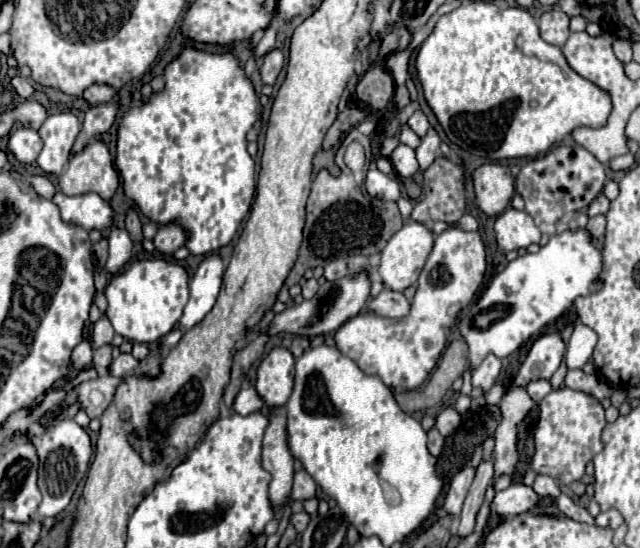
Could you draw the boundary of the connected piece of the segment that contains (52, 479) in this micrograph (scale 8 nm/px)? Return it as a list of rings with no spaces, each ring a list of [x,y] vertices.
[[[63,418],[41,436],[41,442],[39,442],[39,438],[35,440],[35,448],[37,448],[37,456],[39,456],[37,484],[39,484],[39,492],[43,496],[37,514],[41,518],[57,516],[59,512],[63,512],[69,506],[77,484],[83,480],[83,476],[89,470],[89,462],[91,462],[91,454],[93,454],[91,440],[89,440],[89,434],[75,420]]]

